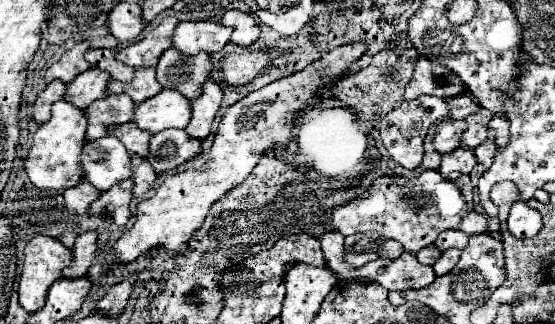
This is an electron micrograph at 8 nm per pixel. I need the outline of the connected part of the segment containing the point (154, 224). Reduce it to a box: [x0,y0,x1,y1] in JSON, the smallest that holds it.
[118,45,366,263]

